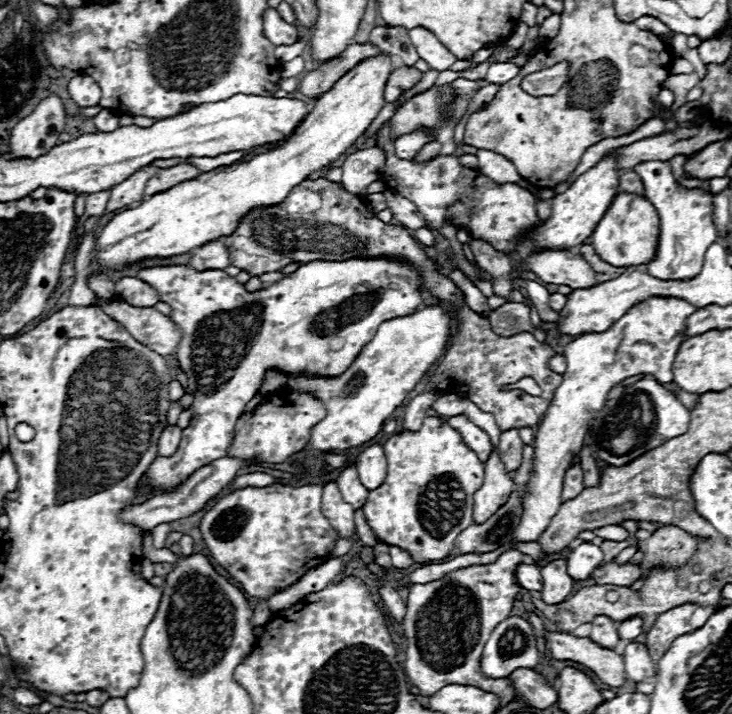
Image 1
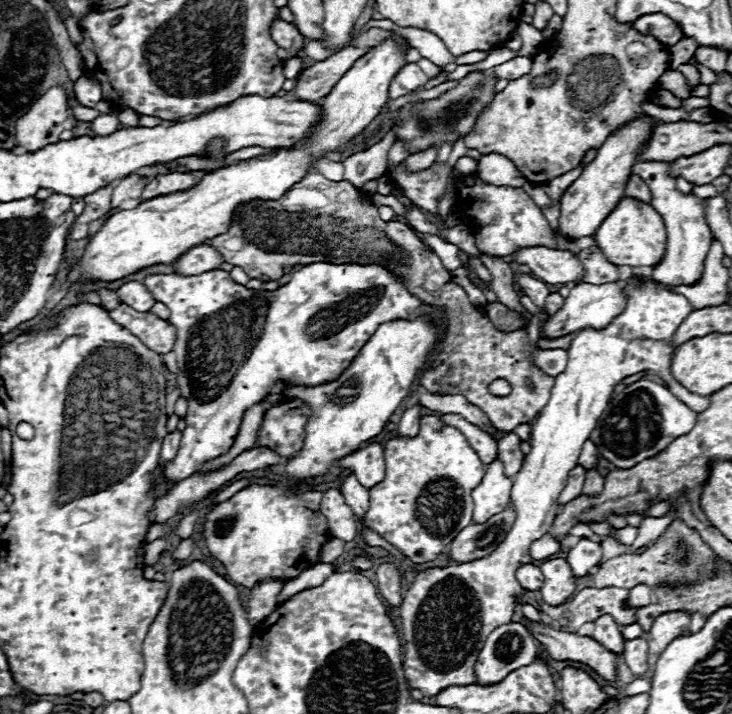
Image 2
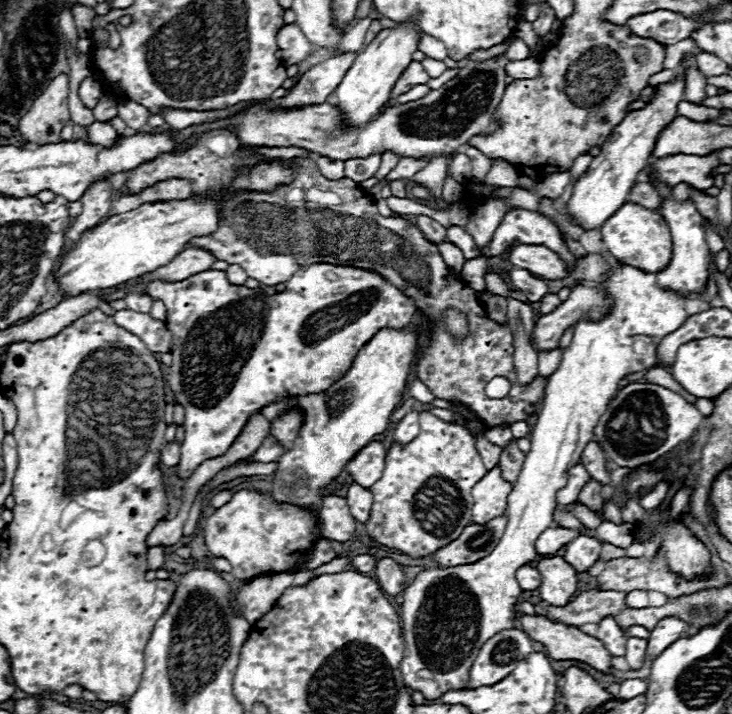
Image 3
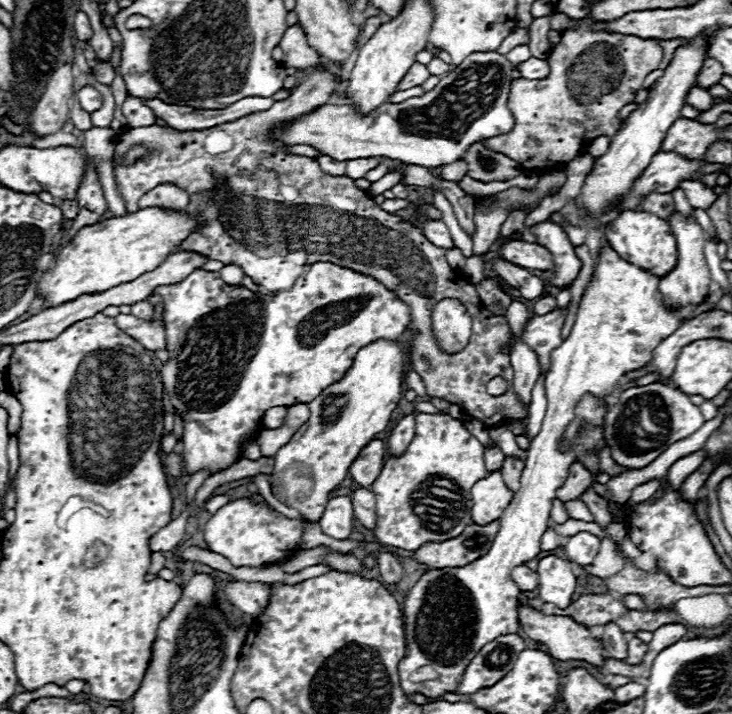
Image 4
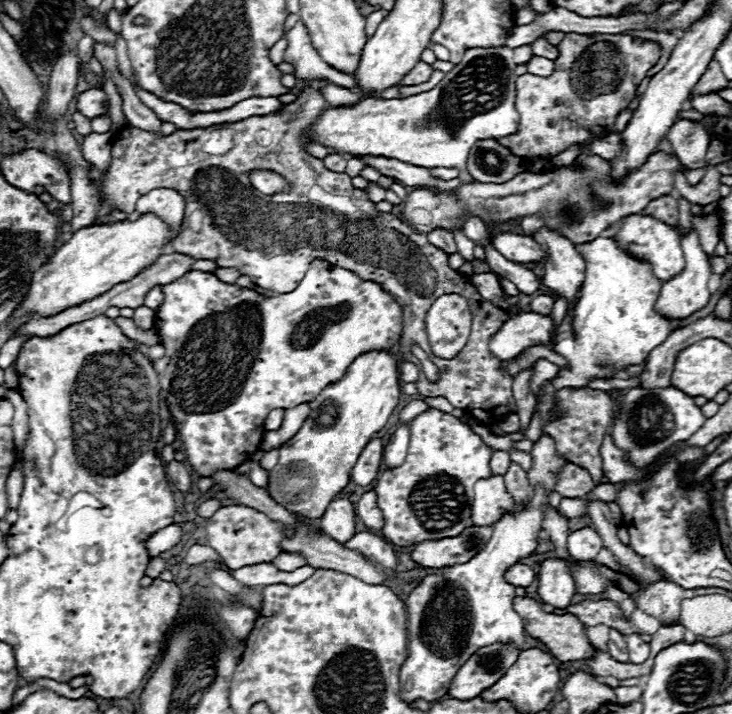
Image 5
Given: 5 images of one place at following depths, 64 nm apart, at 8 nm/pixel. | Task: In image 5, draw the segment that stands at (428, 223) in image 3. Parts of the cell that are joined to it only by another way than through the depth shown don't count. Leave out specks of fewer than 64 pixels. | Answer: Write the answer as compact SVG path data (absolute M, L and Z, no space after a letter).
M442 228L428 232L428 240L430 240L430 244L432 244L432 246L440 248L440 250L442 250L442 252L446 252L448 256L450 256L450 254L454 254L454 252L458 252L458 250L456 250L454 236L452 236L450 232L442 230Z

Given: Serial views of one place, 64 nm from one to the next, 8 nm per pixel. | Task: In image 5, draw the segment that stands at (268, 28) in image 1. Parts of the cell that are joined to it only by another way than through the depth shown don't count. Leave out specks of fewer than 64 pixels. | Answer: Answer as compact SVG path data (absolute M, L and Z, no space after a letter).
M298 20L296 26L284 34L284 38L288 40L288 48L284 54L284 62L290 62L294 66L294 76L300 80L320 80L320 78L328 78L338 86L346 86L352 90L358 90L358 82L354 76L350 74L342 74L334 68L330 68L320 54L316 52L316 48L312 48L312 40L308 36L308 30L304 28L304 24Z

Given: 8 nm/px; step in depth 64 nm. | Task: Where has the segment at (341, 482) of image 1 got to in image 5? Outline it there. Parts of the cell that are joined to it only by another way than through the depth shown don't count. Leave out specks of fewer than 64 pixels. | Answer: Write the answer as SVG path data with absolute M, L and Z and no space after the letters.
M366 492L360 496L360 500L354 504L358 518L366 524L366 528L380 532L384 526L382 510L378 508L378 496L376 492Z

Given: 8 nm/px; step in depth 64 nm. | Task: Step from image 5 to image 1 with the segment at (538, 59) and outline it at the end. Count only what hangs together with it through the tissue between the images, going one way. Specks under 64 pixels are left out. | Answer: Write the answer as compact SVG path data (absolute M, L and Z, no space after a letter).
M498 62L498 64L492 64L488 68L486 82L490 82L490 84L504 84L504 82L512 80L520 72L520 68L522 66L516 66L514 62Z

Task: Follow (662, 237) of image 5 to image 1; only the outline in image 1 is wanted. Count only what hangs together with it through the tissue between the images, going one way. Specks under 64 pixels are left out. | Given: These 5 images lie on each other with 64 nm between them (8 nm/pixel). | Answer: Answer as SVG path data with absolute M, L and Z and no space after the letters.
M620 192L612 200L604 218L594 228L590 240L604 262L612 266L638 266L654 260L658 248L658 236L660 236L660 218L656 208L642 196Z

